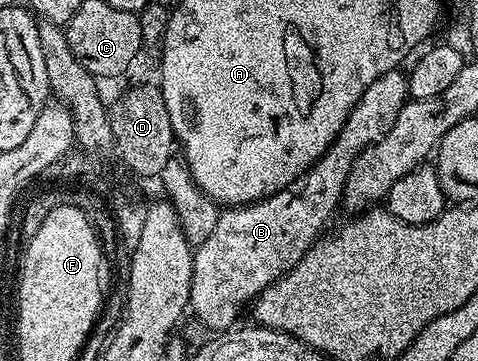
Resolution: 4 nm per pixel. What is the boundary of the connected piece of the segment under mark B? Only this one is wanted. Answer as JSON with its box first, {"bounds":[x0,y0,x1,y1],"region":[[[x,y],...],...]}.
{"bounds":[189,68,409,331],"region":[[[400,68],[387,71],[359,99],[359,103],[349,113],[343,131],[329,144],[329,150],[313,164],[302,177],[290,183],[285,189],[275,195],[266,197],[263,201],[254,201],[252,205],[229,207],[222,212],[219,223],[215,223],[215,231],[207,235],[207,239],[196,246],[193,255],[193,270],[191,271],[191,295],[189,304],[203,324],[213,331],[229,331],[238,324],[237,316],[246,312],[247,306],[256,301],[261,292],[271,283],[275,283],[284,273],[291,271],[305,252],[322,236],[329,216],[342,204],[345,195],[345,184],[349,178],[351,167],[357,156],[374,141],[383,139],[391,127],[395,127],[395,119],[399,119],[399,111],[403,111],[409,96],[409,78]]]}

